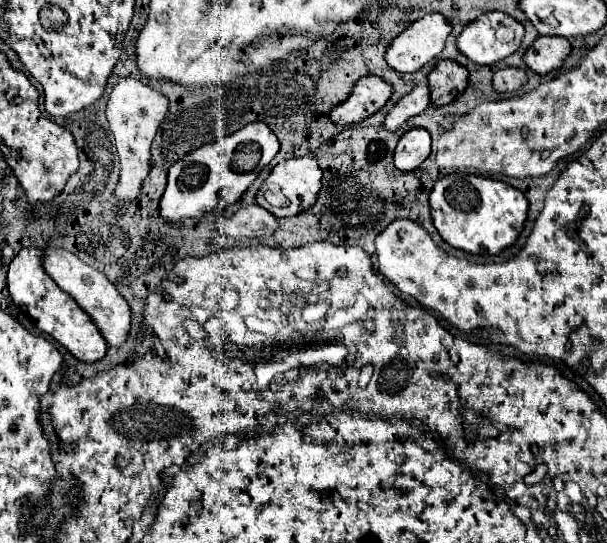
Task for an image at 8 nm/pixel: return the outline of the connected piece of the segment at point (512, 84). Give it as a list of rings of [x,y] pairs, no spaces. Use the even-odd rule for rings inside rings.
[[[501,68],[493,74],[493,88],[497,92],[515,92],[527,84],[527,72],[523,68]]]

